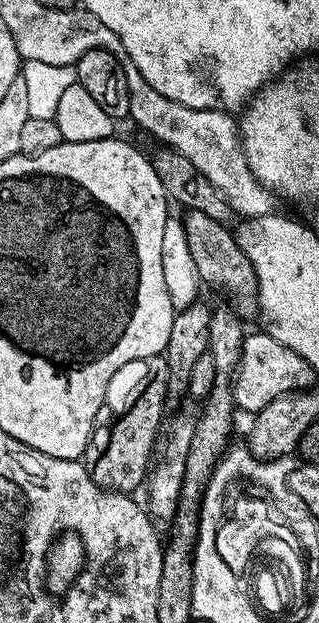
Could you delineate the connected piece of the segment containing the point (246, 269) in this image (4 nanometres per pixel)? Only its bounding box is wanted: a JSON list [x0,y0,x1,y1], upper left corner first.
[183,210,257,318]

